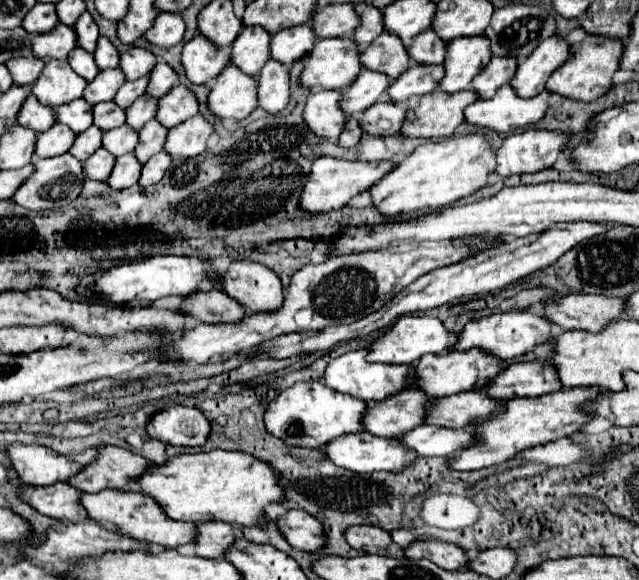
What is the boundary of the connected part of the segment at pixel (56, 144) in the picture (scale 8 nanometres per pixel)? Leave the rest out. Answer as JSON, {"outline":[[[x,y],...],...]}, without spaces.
{"outline":[[[54,123],[48,131],[38,135],[36,141],[36,149],[34,153],[38,157],[56,157],[62,153],[68,153],[70,145],[74,143],[74,133],[70,133],[70,129],[66,129],[66,125],[62,123]]]}

